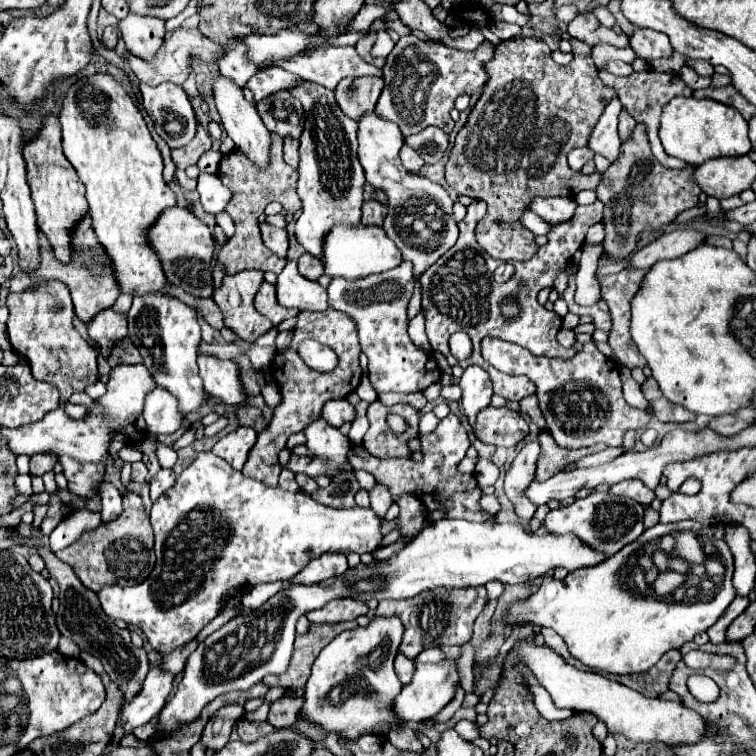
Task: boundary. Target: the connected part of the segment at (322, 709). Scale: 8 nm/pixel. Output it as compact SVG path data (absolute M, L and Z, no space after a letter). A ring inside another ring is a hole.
M371 616L365 628L345 630L337 634L315 658L311 676L305 686L305 704L301 714L319 722L327 732L339 732L341 738L355 740L371 732L379 724L395 724L391 714L383 714L383 704L395 698L401 690L401 682L393 670L397 646L403 638L403 624L399 616ZM375 648L381 648L373 666L361 666L359 658L369 656Z

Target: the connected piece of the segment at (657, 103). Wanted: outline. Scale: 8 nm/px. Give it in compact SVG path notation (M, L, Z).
M599 70L599 78L617 88L617 94L619 94L619 100L623 104L623 110L627 110L635 120L641 120L647 124L647 136L649 136L649 142L651 142L651 148L653 148L653 156L665 166L665 168L683 168L687 166L683 160L677 160L669 154L665 154L661 142L659 142L659 118L661 118L661 110L663 106L675 98L675 96L691 96L691 88L677 76L677 74L669 74L669 72L657 72L657 70L643 70L643 72L633 72L629 76L615 76L607 70Z

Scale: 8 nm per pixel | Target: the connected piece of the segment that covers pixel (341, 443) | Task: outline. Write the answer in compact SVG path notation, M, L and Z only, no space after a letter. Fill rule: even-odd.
M317 418L311 424L307 424L303 432L311 456L293 454L285 468L289 468L291 472L305 472L311 478L319 474L329 478L341 474L343 466L349 464L347 460L347 454L351 450L349 436L341 434L339 428L329 426L323 418Z

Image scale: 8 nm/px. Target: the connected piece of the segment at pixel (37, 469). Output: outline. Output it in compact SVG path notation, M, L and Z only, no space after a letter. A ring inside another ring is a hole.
M33 454L31 456L31 474L35 476L43 476L45 472L53 470L53 466L57 464L57 458L53 454Z

